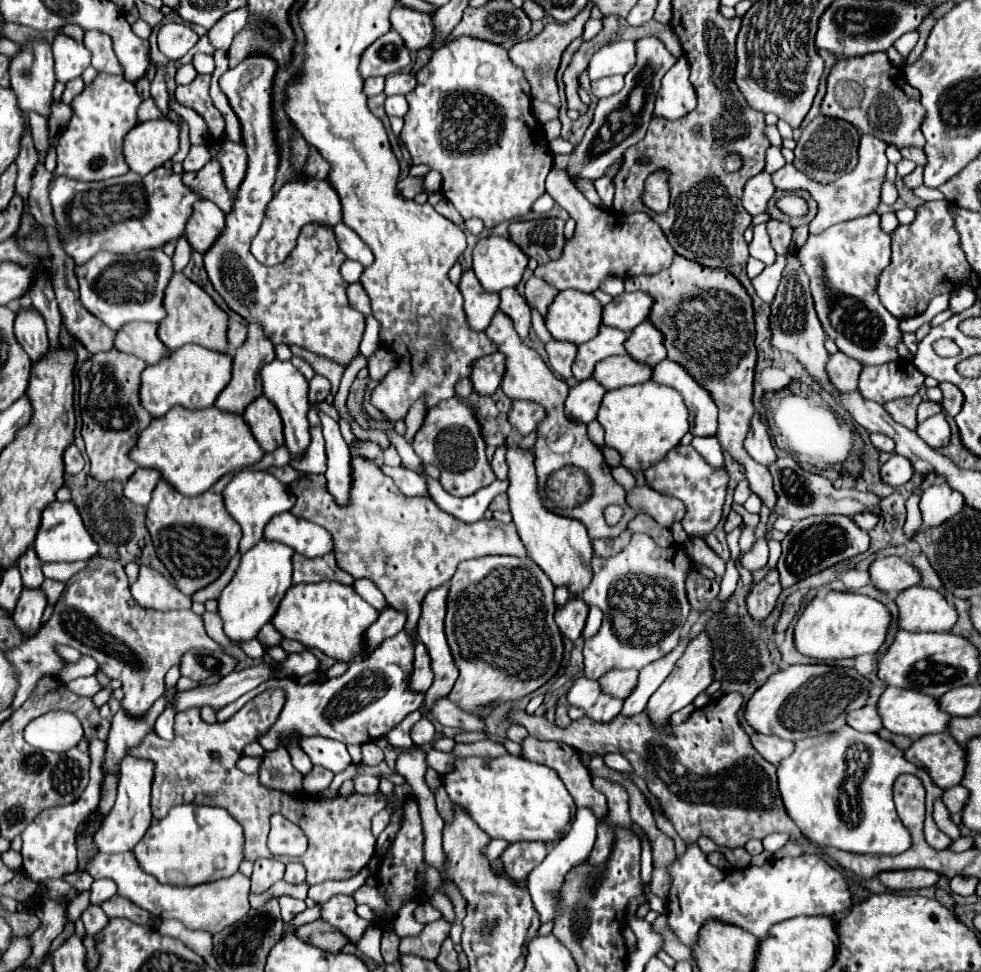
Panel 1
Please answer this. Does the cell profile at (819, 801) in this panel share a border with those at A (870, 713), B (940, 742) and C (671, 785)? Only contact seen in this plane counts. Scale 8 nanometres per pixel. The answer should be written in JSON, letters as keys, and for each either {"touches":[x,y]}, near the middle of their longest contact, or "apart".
{"A":{"touches":[861,731]},"B":{"touches":[923,768]},"C":{"touches":[787,813]}}

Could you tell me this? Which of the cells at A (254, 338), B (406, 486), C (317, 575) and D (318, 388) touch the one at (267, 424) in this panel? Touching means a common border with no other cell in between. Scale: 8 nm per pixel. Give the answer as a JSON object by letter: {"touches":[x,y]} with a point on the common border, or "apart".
{"A":{"touches":[251,402]},"B":"apart","C":"apart","D":"apart"}

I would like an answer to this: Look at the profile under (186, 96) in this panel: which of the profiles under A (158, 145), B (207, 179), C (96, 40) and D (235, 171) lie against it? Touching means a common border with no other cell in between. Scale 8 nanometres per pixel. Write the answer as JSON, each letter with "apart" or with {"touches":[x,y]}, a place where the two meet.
{"A":"apart","B":"apart","C":"apart","D":{"touches":[217,139]}}

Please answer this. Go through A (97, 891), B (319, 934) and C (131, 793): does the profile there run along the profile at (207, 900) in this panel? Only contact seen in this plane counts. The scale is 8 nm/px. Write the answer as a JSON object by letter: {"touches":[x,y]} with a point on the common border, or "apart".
{"A":{"touches":[110,881]},"B":"apart","C":{"touches":[115,853]}}

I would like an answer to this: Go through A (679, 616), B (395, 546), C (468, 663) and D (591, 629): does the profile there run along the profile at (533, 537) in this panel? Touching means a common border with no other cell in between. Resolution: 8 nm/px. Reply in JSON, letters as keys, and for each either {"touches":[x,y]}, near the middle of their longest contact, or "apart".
{"A":{"touches":[590,575]},"B":{"touches":[521,539]},"C":{"touches":[542,571]},"D":"apart"}

